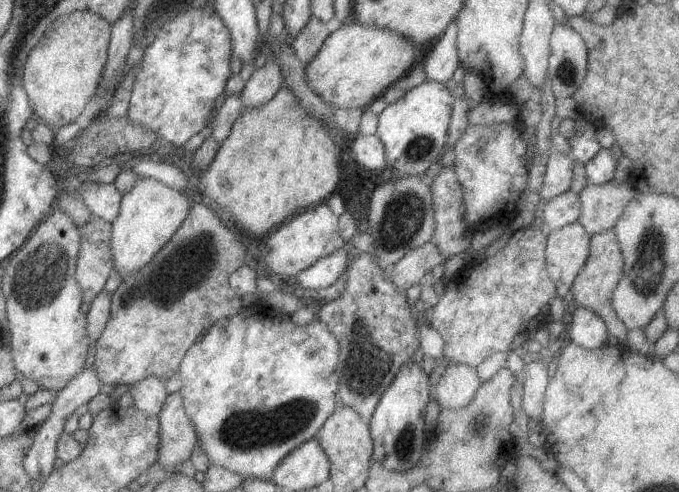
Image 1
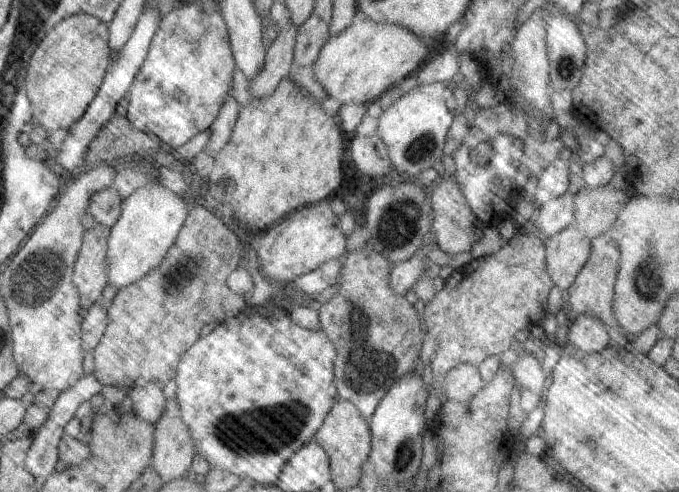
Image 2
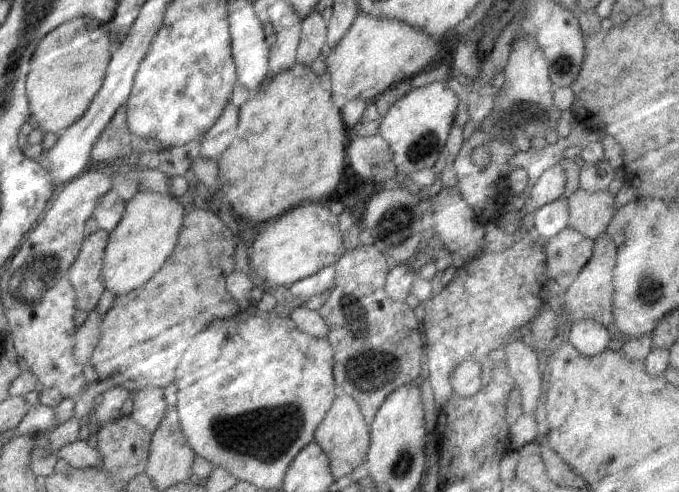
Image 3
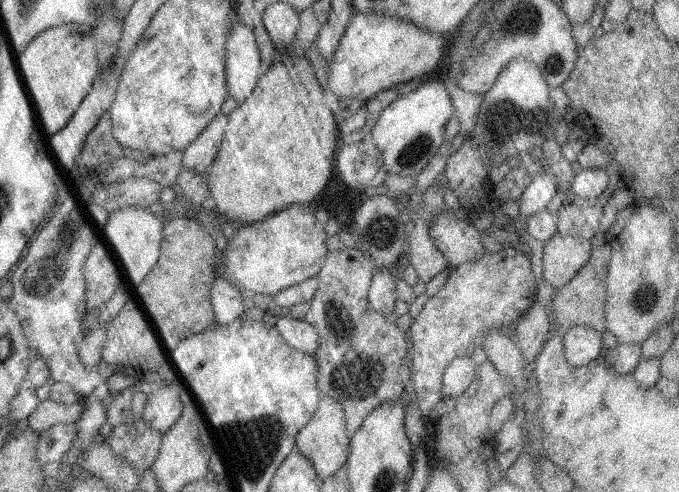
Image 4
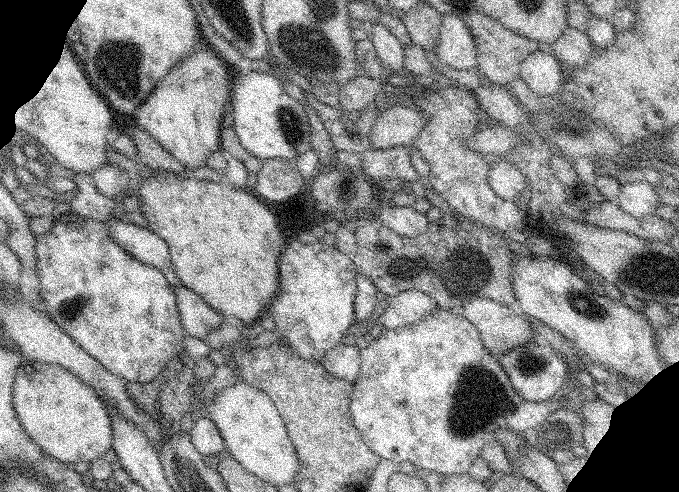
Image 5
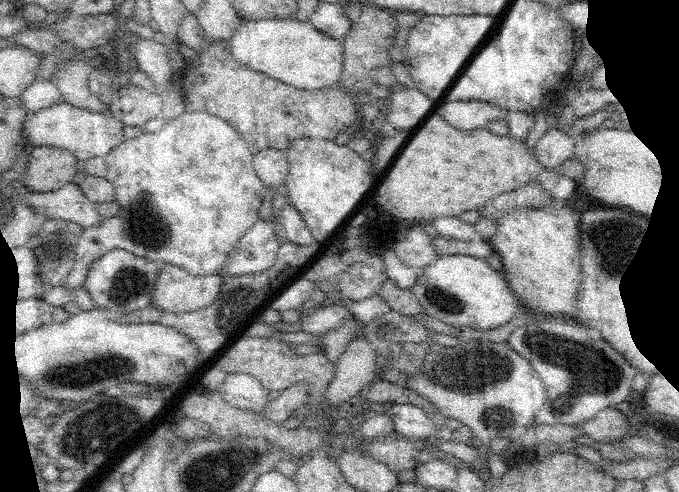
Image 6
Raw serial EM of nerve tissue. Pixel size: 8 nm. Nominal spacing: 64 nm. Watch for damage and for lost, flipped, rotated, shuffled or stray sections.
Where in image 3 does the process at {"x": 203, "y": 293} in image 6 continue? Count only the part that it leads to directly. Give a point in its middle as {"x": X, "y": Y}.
{"x": 345, "y": 435}

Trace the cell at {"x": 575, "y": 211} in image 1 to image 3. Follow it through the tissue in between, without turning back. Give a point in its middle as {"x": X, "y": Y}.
{"x": 552, "y": 218}

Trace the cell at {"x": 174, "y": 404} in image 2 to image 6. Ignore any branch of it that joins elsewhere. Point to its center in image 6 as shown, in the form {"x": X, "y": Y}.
{"x": 86, "y": 134}

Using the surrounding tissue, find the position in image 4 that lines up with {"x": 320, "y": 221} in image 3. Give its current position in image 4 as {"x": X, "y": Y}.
{"x": 307, "y": 227}

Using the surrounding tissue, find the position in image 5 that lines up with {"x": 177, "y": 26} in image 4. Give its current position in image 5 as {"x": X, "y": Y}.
{"x": 70, "y": 279}

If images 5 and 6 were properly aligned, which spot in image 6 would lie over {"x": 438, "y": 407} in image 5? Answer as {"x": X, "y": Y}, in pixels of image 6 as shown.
{"x": 172, "y": 190}

